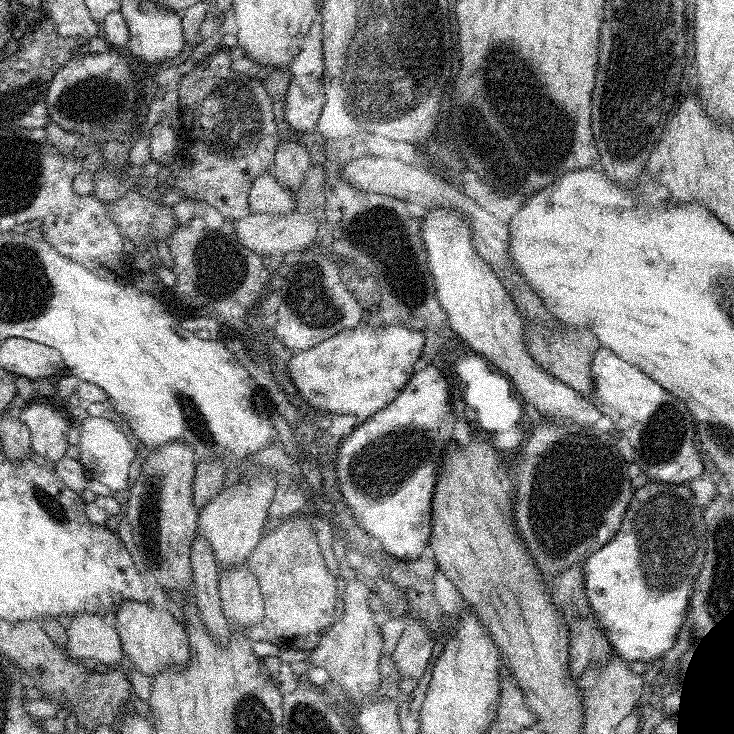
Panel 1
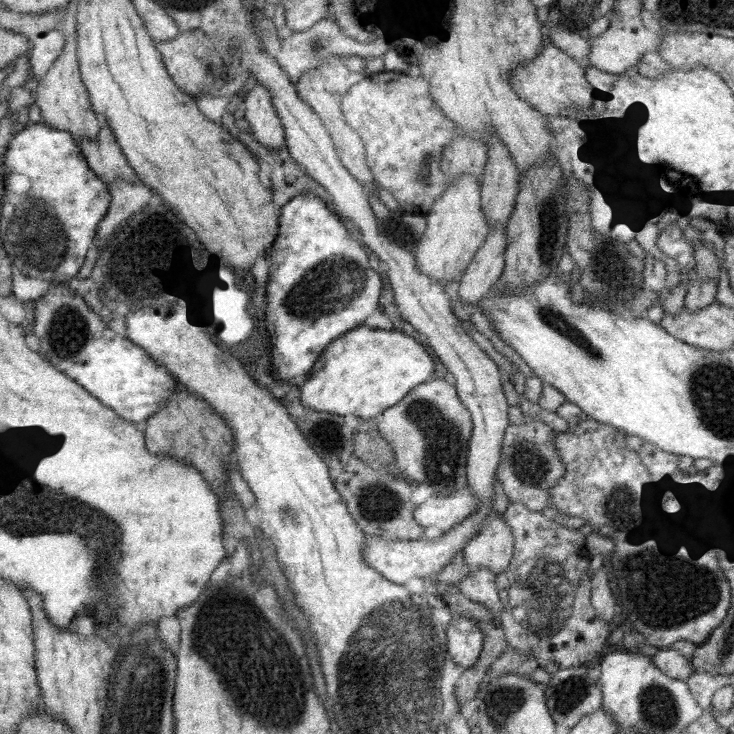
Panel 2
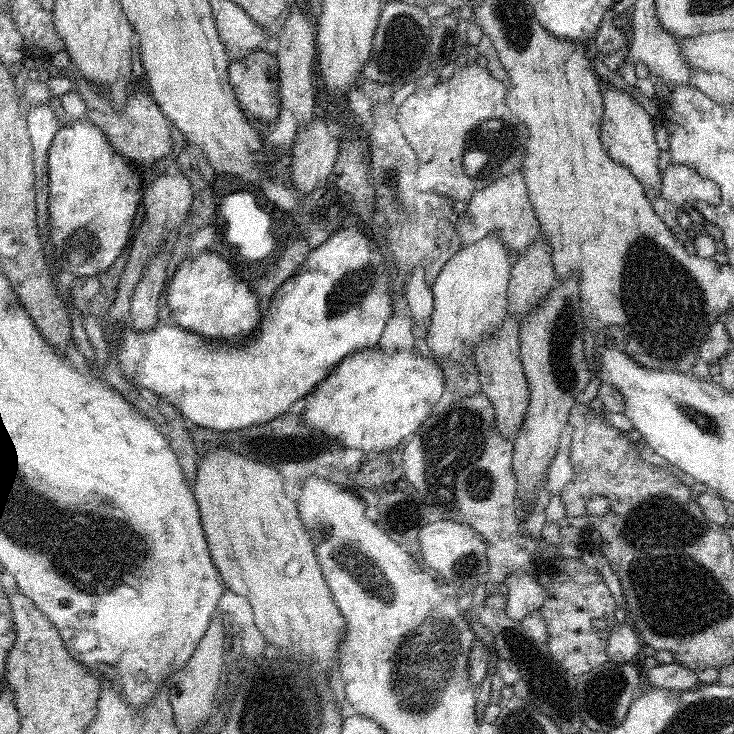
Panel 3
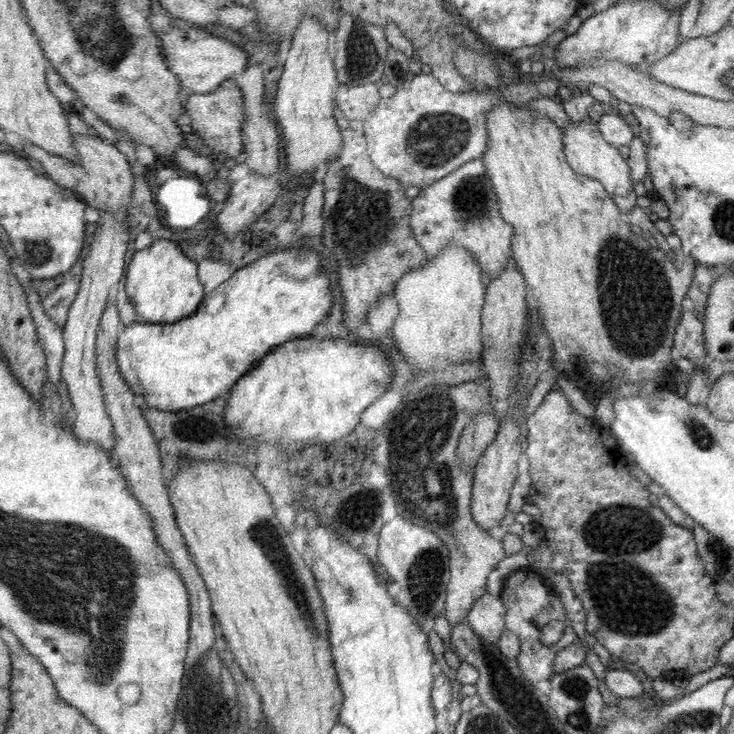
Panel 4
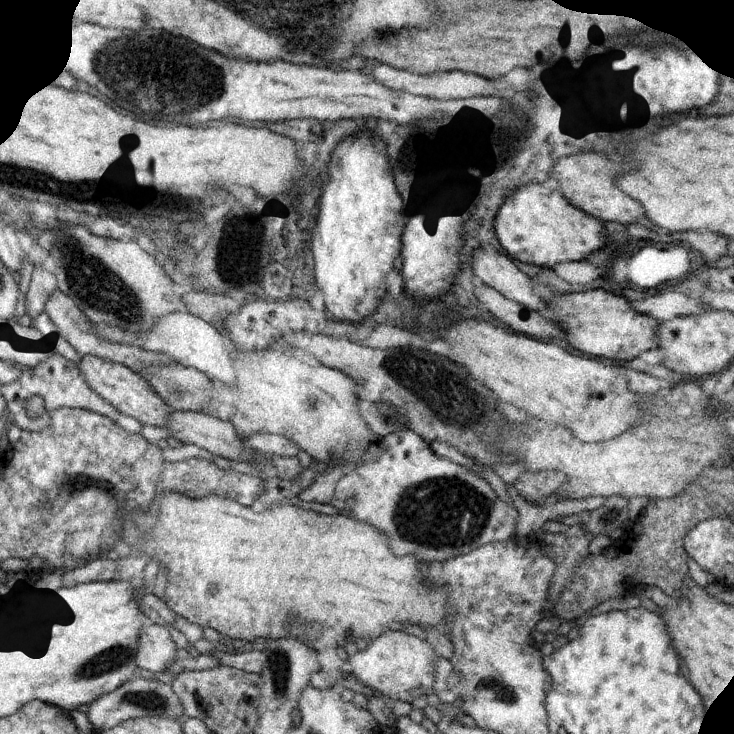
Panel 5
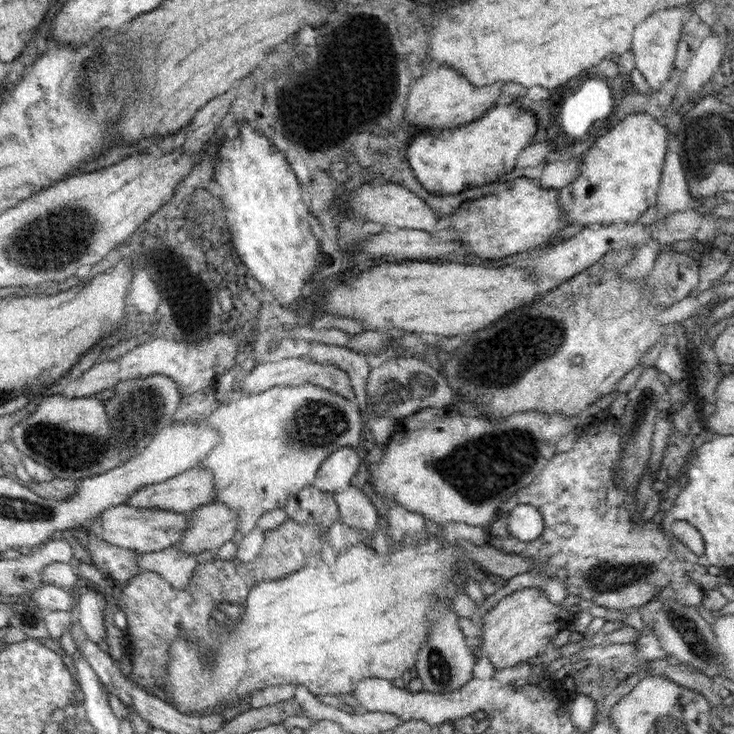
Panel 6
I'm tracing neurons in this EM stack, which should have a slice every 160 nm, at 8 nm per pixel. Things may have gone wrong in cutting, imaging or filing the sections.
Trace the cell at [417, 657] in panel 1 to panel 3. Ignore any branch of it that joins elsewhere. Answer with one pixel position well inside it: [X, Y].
[316, 151]

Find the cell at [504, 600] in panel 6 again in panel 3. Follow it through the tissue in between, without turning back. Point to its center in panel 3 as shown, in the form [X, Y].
[626, 133]

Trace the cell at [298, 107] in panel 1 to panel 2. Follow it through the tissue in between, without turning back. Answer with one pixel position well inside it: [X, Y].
[465, 643]

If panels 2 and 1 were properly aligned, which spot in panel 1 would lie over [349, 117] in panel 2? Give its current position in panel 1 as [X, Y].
[341, 618]

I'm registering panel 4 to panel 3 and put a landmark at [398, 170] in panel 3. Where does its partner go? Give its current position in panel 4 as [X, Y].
[354, 168]

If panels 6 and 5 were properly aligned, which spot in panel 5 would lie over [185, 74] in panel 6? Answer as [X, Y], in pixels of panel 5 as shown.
[359, 23]

